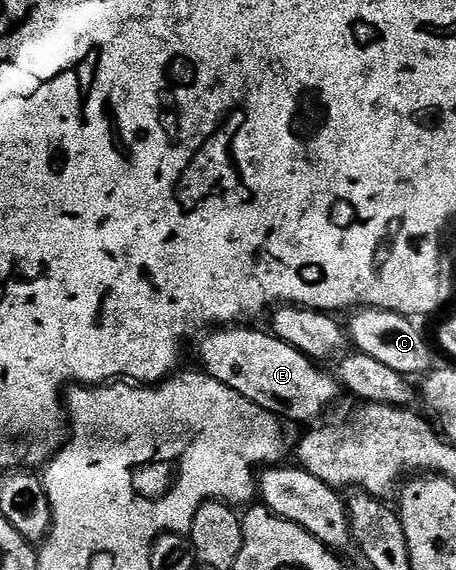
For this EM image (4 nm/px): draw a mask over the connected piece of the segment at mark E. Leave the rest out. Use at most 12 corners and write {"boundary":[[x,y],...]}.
{"boundary":[[269,324],[223,326],[198,369],[289,420],[338,387]]}

